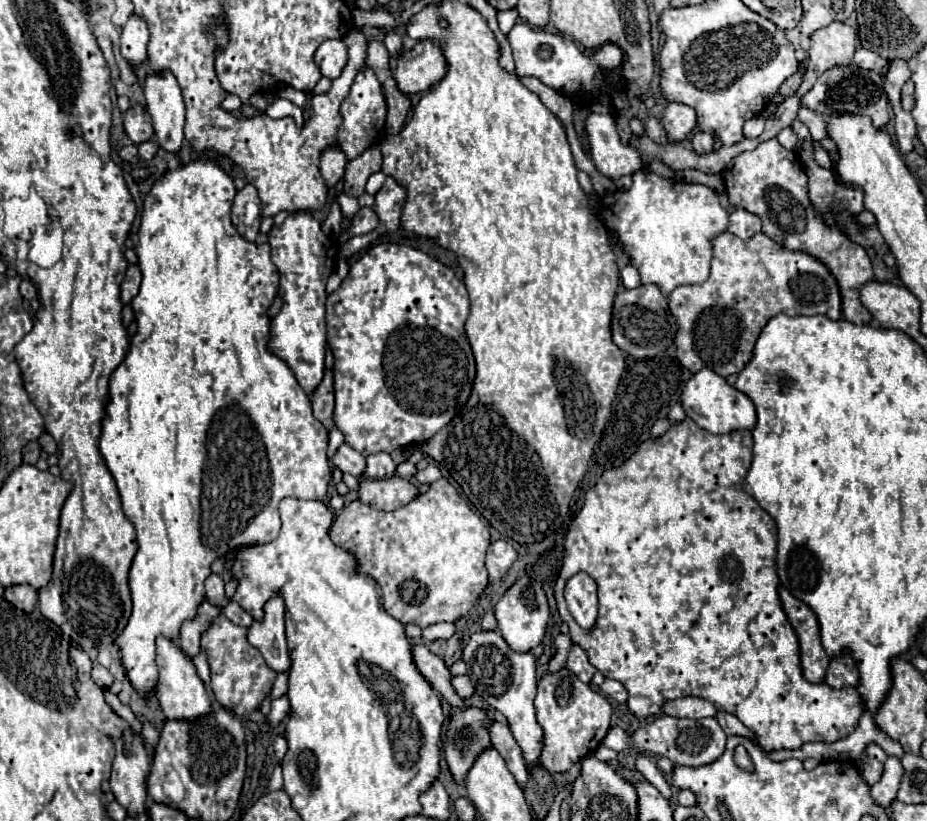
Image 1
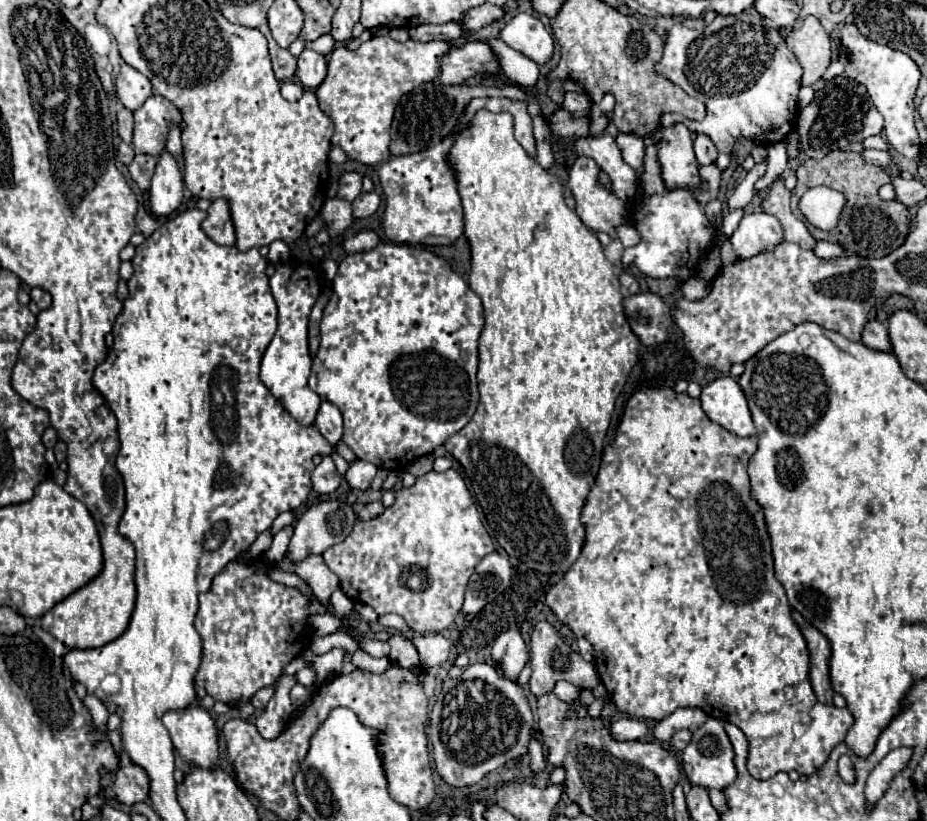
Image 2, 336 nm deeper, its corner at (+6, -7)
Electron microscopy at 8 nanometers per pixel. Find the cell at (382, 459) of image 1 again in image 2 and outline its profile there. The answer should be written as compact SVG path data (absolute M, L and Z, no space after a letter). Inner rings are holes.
M355 461L347 473L345 473L345 479L347 483L351 485L351 489L359 489L359 491L365 491L371 487L371 481L377 473L377 467L373 463L367 463L367 461Z

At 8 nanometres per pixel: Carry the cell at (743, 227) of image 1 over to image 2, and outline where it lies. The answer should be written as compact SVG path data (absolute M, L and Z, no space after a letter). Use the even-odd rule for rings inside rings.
M763 211L747 213L729 241L739 259L749 259L759 253L773 251L783 241L783 227L773 215Z

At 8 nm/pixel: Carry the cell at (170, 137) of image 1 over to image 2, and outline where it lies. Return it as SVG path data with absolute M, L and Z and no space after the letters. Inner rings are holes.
M163 153L155 167L149 191L149 207L155 217L167 217L179 209L183 199L183 177L171 153Z

